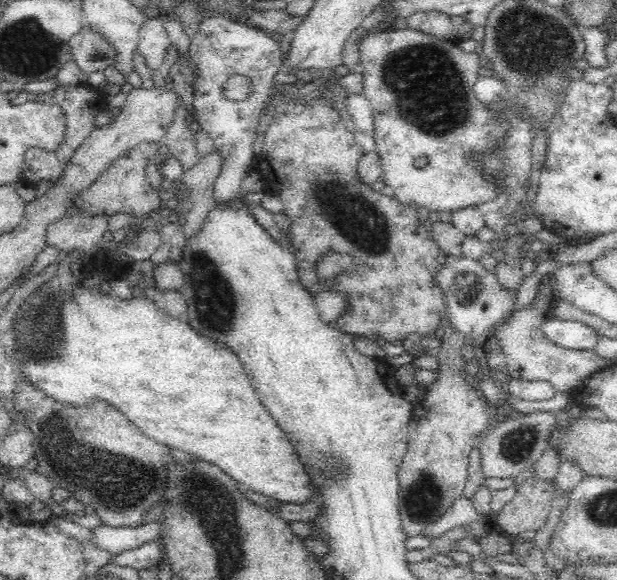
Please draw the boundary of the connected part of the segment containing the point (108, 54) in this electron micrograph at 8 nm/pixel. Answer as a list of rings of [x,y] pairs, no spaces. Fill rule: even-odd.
[[[88,24],[70,39],[69,45],[74,61],[87,75],[114,65],[114,47],[96,31],[91,31]]]

